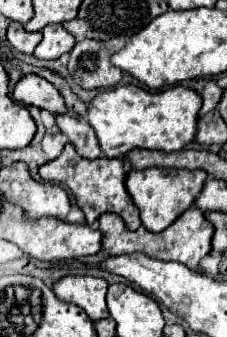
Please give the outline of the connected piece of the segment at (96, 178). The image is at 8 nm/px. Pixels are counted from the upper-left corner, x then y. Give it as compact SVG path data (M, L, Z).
M66 143L62 155L56 157L54 161L48 161L46 165L42 165L38 173L40 173L40 177L44 181L62 183L62 185L70 187L70 191L74 195L74 201L84 211L84 219L86 219L88 225L92 225L102 213L116 213L116 215L120 215L130 231L136 231L142 225L140 217L138 217L138 209L130 201L130 195L128 195L128 191L124 187L126 173L124 173L122 159L100 157L100 159L94 159L94 161L88 161L88 159L82 159L74 151L74 147L70 143Z

